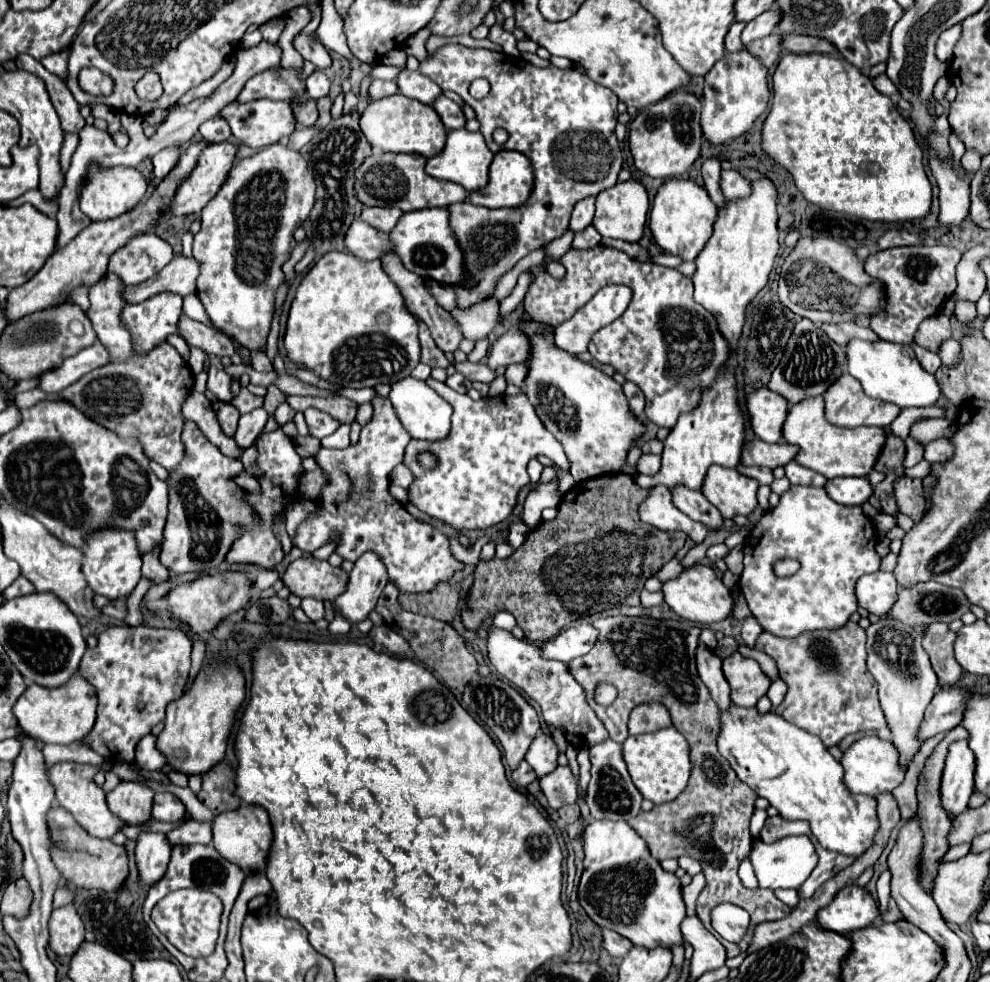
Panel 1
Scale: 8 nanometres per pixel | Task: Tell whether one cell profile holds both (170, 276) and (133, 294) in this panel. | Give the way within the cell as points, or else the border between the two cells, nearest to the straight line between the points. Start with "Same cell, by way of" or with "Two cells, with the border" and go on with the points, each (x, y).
Same cell, by way of (152, 287)

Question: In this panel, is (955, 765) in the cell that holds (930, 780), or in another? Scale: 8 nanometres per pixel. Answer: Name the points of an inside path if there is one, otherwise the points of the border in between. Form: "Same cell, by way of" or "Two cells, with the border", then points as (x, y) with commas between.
Two cells, with the border (948, 815), (943, 811), (940, 802), (940, 782), (945, 759), (952, 742), (967, 739)

